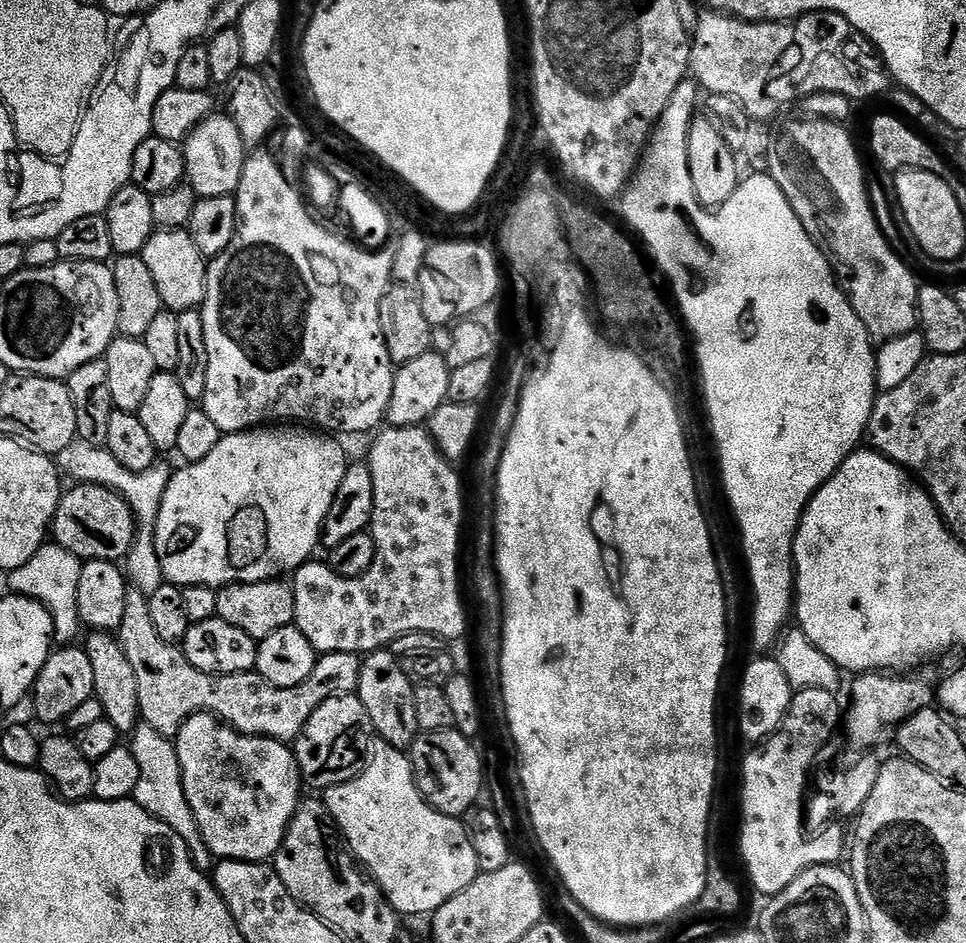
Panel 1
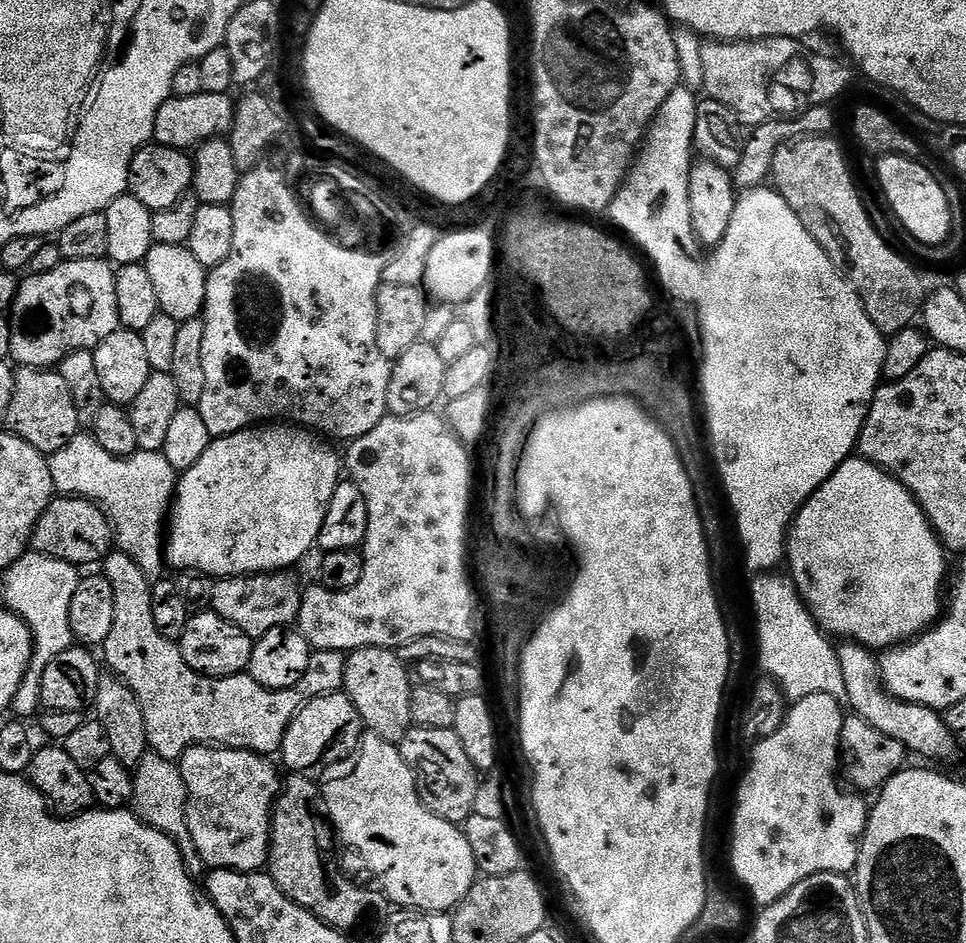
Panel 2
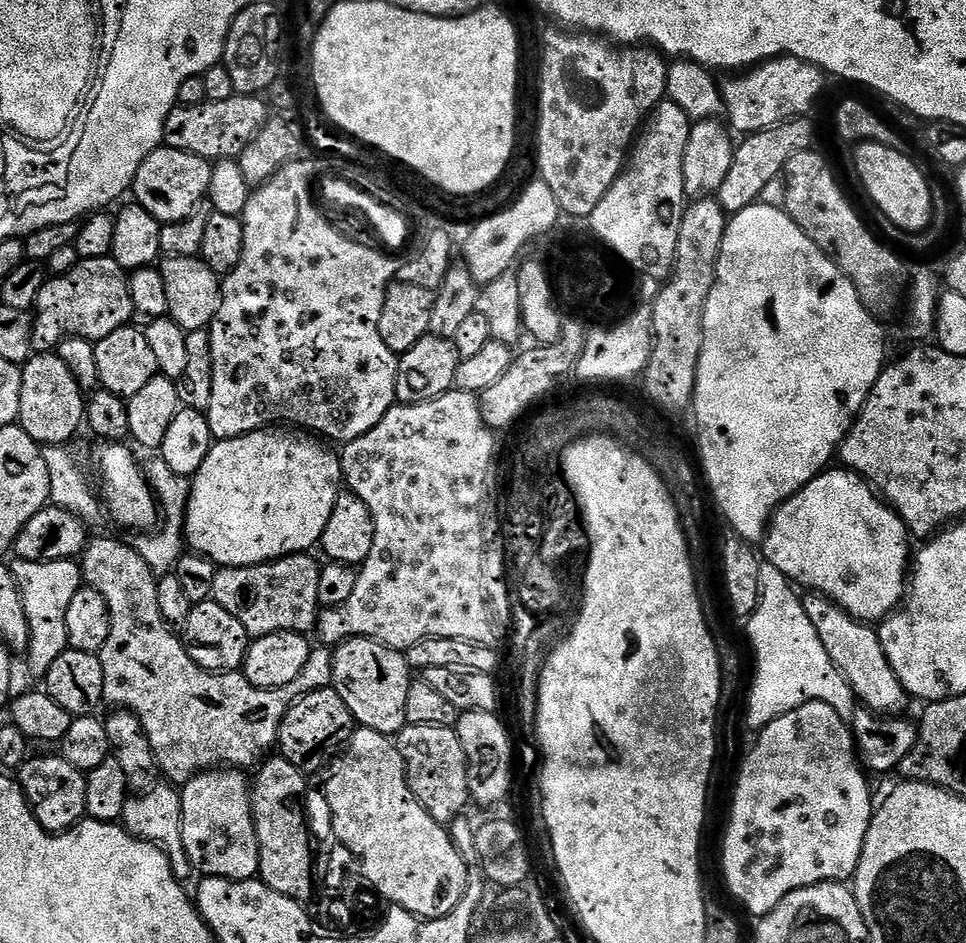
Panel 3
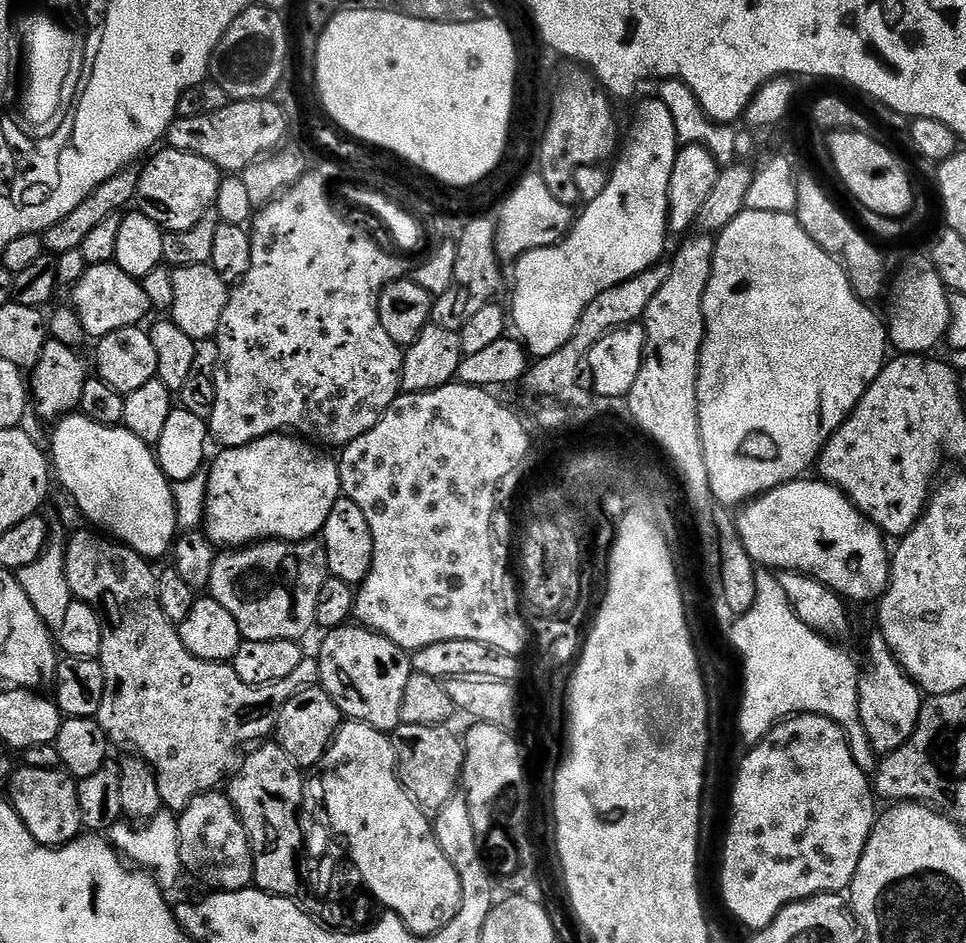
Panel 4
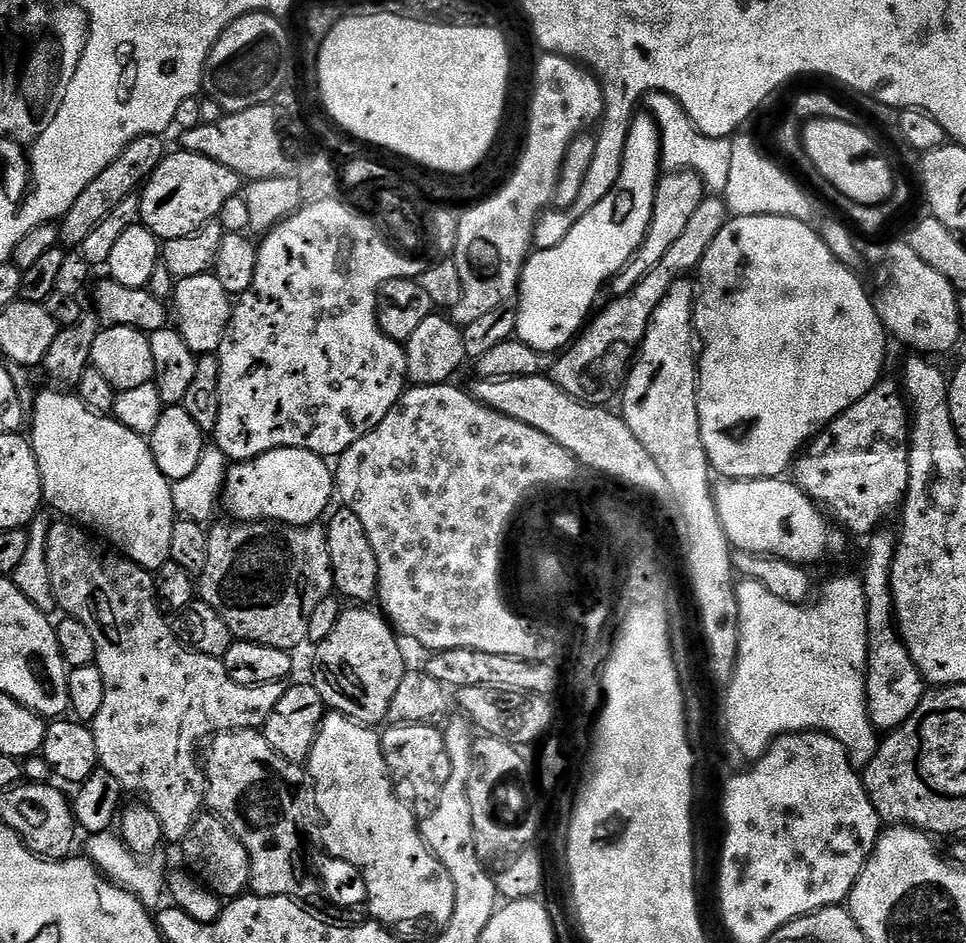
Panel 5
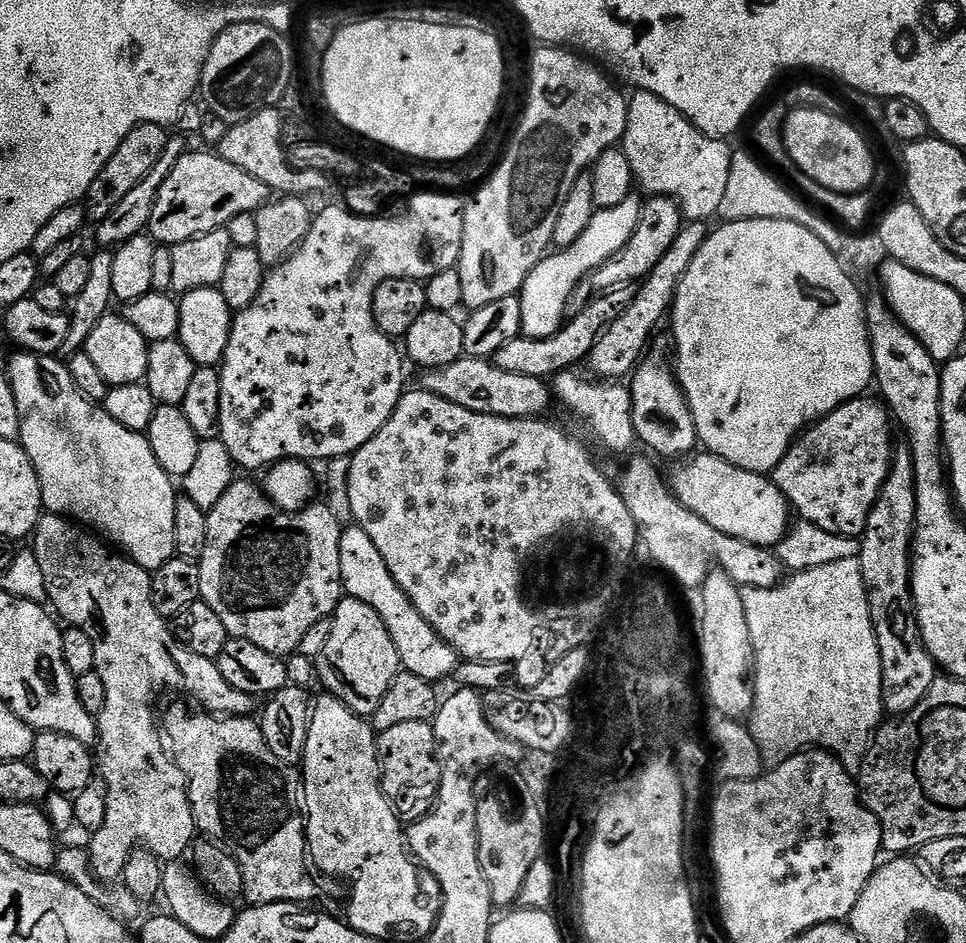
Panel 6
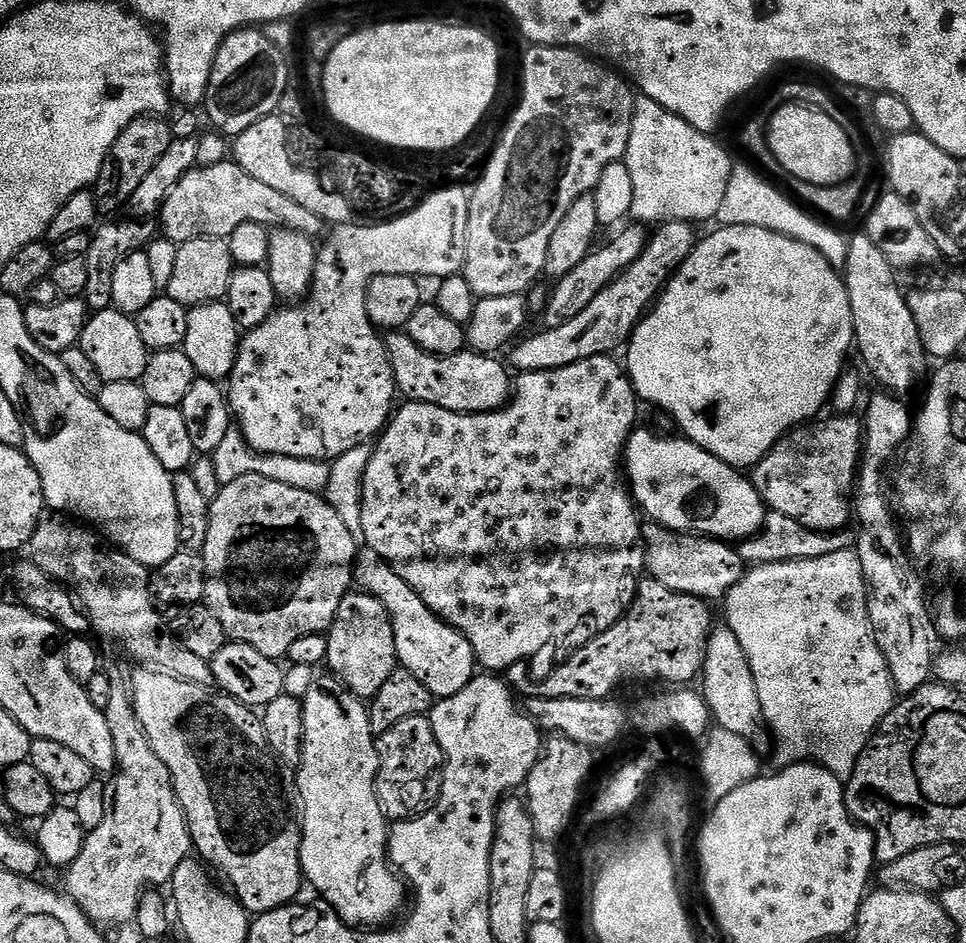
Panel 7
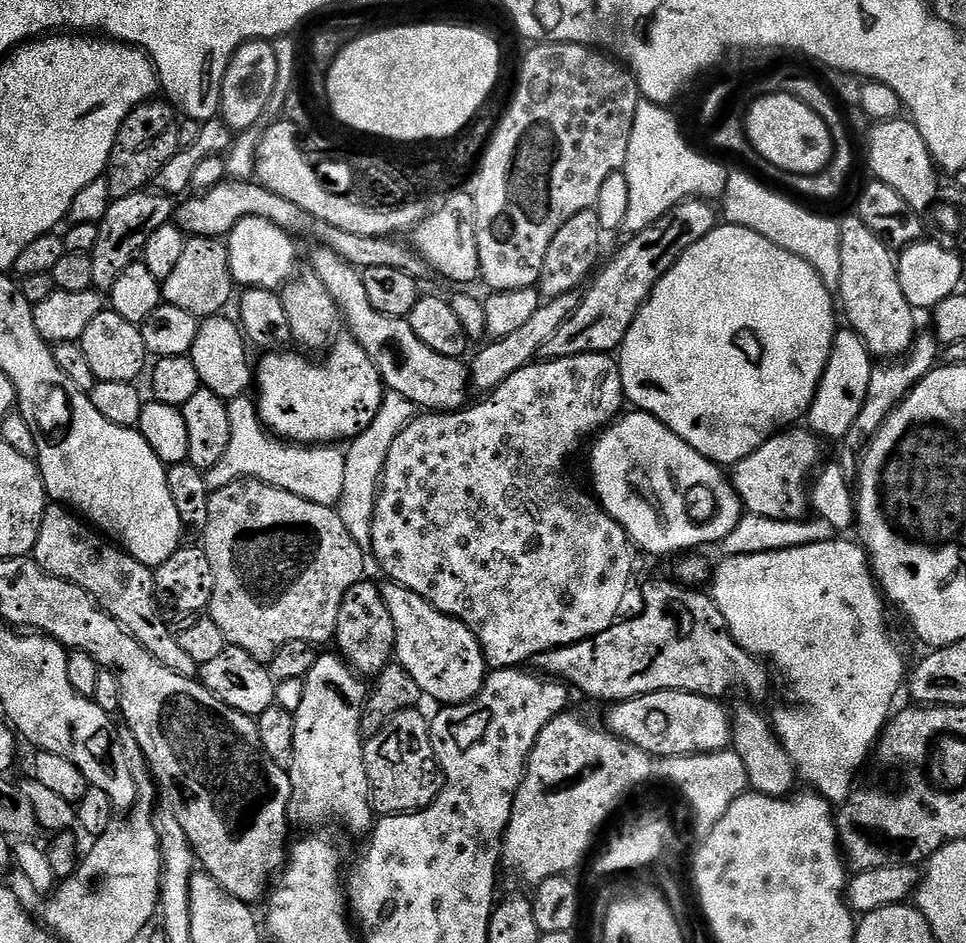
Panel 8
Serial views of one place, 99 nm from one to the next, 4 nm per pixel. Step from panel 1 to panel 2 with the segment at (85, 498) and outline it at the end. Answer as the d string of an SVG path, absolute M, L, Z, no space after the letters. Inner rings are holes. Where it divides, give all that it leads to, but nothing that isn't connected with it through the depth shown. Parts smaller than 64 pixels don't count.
M57 495L48 503L48 509L38 518L32 531L30 545L33 553L52 556L62 562L84 566L99 565L114 548L112 527L106 514L93 500L84 500L80 496Z

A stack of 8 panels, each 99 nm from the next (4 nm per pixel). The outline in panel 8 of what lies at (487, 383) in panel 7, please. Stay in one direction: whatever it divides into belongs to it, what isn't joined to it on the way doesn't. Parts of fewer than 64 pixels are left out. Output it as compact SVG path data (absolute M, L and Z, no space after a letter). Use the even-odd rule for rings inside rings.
M313 247L311 271L318 274L322 286L334 298L336 311L348 323L347 331L370 354L374 366L378 366L378 374L384 380L384 387L389 392L402 394L417 409L430 412L459 412L469 403L470 368L463 359L446 354L438 354L438 350L430 350L418 334L408 325L405 318L394 318L374 310L370 306L370 298L366 298L366 286L361 269L350 266L334 250Z

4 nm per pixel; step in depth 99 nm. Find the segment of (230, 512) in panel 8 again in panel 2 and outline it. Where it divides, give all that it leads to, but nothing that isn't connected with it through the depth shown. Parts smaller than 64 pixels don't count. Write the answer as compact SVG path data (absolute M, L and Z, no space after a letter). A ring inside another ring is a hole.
M277 570L217 579L210 588L211 611L226 618L226 622L234 622L238 630L253 638L259 638L275 628L295 625L296 615L300 613L302 584L292 574L288 570Z

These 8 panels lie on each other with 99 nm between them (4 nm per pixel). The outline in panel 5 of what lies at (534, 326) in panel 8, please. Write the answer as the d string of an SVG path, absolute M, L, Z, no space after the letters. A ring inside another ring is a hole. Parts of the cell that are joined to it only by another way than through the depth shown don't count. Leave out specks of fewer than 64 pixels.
M682 170L681 172L665 171L657 182L656 193L654 194L653 216L650 218L649 230L645 235L638 251L633 254L625 268L617 273L606 285L607 291L612 291L613 297L619 298L630 294L658 262L662 262L662 257L678 242L678 238L685 232L686 226L690 223L690 218L698 206L706 199L706 189L702 178L697 172Z

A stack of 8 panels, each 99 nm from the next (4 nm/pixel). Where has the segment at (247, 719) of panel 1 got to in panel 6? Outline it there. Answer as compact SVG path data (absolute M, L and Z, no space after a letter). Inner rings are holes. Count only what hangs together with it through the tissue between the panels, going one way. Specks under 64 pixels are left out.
M44 514L36 524L30 549L37 556L45 579L47 603L53 604L55 615L65 625L86 630L90 642L94 642L95 672L98 678L102 678L102 686L106 686L106 706L102 706L96 722L94 764L99 779L104 780L108 787L108 802L106 822L102 822L97 832L91 833L92 845L86 848L91 871L99 879L101 876L104 880L119 881L130 854L141 846L149 848L161 862L181 859L198 836L188 797L188 783L172 759L158 727L158 716L148 709L148 703L156 688L185 688L204 707L201 709L205 713L227 718L255 713L257 701L242 690L234 690L234 686L222 678L222 670L218 670L215 660L202 658L202 654L194 654L176 641L169 621L154 610L152 572L113 550L99 535L67 516Z

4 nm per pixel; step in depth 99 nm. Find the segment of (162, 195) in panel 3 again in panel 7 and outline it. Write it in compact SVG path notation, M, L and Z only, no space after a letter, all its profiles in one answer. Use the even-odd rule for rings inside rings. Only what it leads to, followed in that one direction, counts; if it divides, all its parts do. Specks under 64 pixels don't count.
M231 159L188 171L178 186L170 190L158 217L158 228L163 239L173 240L177 246L203 236L227 238L243 224L262 224L269 230L289 228L313 238L323 237L326 232L324 220L318 218L318 214L294 202L294 198L286 198L286 194L258 182L258 178L250 178L250 174L246 174L246 170Z

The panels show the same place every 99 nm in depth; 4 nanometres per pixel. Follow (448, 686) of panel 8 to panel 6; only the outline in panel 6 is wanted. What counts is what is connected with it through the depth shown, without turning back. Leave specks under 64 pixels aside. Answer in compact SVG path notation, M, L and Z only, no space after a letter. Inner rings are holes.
M348 526L340 533L338 542L338 563L342 565L342 586L347 595L358 598L358 602L366 602L366 606L374 606L386 622L386 630L390 630L390 638L394 638L394 646L400 655L403 671L418 674L418 678L426 678L433 682L441 682L456 671L458 657L456 651L418 614L418 610L406 598L406 594L394 582L394 574L390 574L390 566L386 566L386 558L378 554L378 546L370 539L370 534L359 526Z

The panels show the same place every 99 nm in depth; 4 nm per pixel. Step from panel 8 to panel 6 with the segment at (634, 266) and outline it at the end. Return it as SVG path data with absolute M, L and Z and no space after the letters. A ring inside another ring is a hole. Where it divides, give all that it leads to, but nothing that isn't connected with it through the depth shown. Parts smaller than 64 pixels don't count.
M631 287L614 290L614 294L606 294L602 298L591 300L581 312L575 313L564 327L559 328L550 338L530 338L521 334L518 338L514 338L514 342L506 342L506 346L498 350L494 362L510 374L527 374L529 378L538 378L542 381L575 369L587 361L598 338L602 338L605 330L631 306L635 297L636 288Z

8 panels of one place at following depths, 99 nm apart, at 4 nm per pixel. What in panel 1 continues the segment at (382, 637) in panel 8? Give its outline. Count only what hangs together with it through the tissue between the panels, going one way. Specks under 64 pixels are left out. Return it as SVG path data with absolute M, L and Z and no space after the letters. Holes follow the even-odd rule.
M391 651L369 652L363 657L355 695L360 697L362 706L366 706L366 714L370 714L373 733L401 750L411 749L421 733L414 711L415 693L411 678L402 670L399 659Z

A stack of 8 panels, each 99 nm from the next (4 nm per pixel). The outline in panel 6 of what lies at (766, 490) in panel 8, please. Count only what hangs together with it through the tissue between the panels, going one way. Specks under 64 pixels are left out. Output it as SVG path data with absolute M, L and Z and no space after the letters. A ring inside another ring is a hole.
M857 398L846 402L842 406L838 406L828 416L823 416L821 420L816 421L803 434L796 437L792 444L786 450L786 454L782 458L782 462L778 467L770 473L772 483L777 484L782 495L788 499L791 511L795 513L799 519L813 523L814 526L821 527L822 530L833 532L838 535L861 537L866 530L866 518L870 518L870 510L874 508L874 502L878 498L878 494L882 490L882 486L888 477L888 471L892 469L892 454L894 451L894 443L892 444L892 428L894 432L894 424L890 419L890 413L879 399L868 400L869 398Z

